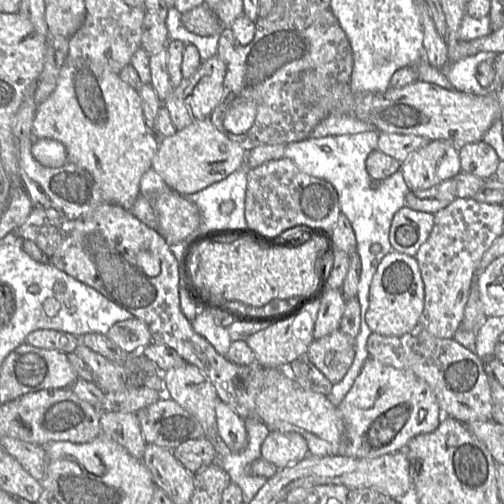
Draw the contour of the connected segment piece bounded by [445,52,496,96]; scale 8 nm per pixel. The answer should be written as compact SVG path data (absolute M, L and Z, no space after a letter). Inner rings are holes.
M480 52L473 56L461 58L445 66L445 75L453 89L480 96L496 94L489 88L480 85L476 77L478 65L483 61L492 61L494 55L487 52Z

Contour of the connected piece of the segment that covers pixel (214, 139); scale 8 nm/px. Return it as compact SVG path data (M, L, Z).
M208 119L193 122L175 134L160 138L152 168L165 183L182 195L199 192L227 178L246 163L246 151L240 144L221 133Z

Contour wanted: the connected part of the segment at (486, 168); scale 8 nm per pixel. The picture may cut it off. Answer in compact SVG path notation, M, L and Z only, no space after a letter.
M480 141L458 147L461 171L481 179L495 176L500 159L492 146Z

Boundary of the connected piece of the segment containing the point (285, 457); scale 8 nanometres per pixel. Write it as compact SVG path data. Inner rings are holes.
M269 430L260 453L262 459L281 469L305 458L308 446L305 438L297 432Z

